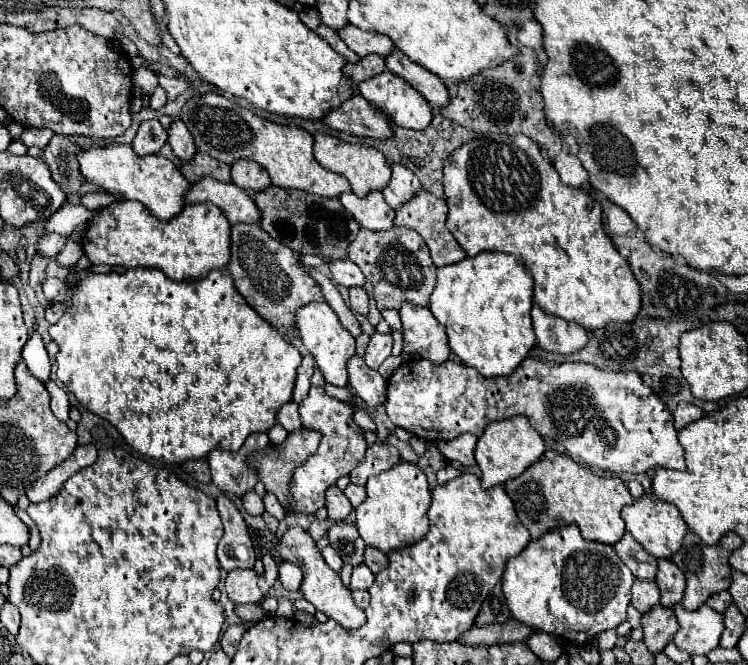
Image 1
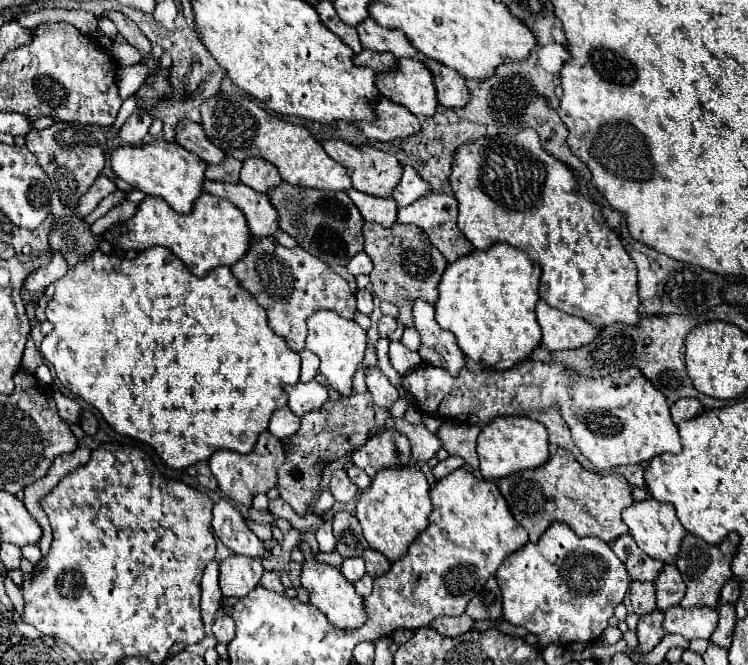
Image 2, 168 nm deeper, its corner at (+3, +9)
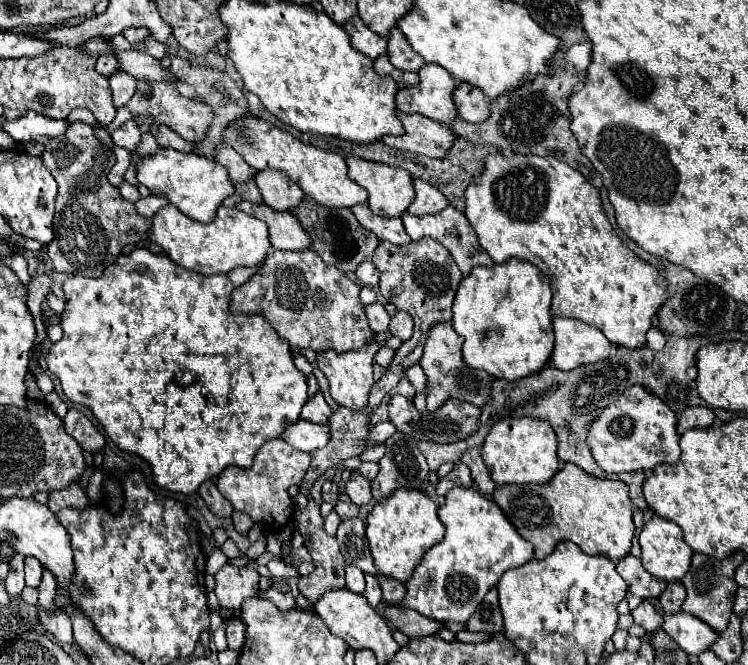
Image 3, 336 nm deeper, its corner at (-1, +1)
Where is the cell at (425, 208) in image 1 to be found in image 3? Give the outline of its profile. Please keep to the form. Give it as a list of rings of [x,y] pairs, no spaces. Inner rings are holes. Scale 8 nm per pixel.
[[[447,207],[447,209],[439,211],[439,213],[427,215],[427,217],[415,217],[415,215],[405,213],[401,219],[403,219],[405,231],[409,233],[409,237],[411,237],[413,241],[419,241],[419,239],[423,239],[423,237],[431,237],[431,239],[443,243],[443,247],[451,253],[451,257],[455,259],[455,263],[457,263],[457,267],[461,269],[463,275],[469,275],[471,269],[477,267],[477,265],[485,265],[485,267],[495,265],[493,259],[489,257],[489,253],[479,245],[479,239],[477,239],[477,235],[475,235],[475,231],[473,231],[469,219],[467,219],[463,213],[459,213],[455,207]]]

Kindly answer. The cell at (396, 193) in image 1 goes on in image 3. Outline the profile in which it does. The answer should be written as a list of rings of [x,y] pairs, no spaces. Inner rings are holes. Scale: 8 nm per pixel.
[[[415,181],[415,193],[417,193],[417,197],[409,209],[411,215],[439,213],[449,205],[447,197],[439,189],[435,189],[433,185],[429,185],[427,181]]]

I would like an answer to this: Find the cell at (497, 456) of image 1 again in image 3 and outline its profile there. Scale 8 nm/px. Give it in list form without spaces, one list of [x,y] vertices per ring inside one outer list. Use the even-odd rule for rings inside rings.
[[[507,417],[497,421],[485,437],[481,457],[497,485],[545,485],[559,471],[557,437],[545,419]]]

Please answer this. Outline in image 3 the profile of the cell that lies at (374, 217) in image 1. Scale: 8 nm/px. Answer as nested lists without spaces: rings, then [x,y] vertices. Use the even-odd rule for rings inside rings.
[[[355,205],[353,215],[359,219],[359,223],[369,229],[371,233],[375,233],[379,239],[383,241],[391,241],[395,245],[407,245],[411,241],[411,237],[405,233],[405,227],[401,223],[401,219],[389,219],[389,217],[377,217],[371,213],[369,205]]]

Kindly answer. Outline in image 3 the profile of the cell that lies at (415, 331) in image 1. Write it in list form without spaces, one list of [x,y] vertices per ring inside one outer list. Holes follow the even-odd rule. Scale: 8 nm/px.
[[[451,323],[435,325],[435,329],[431,329],[431,333],[425,341],[425,353],[419,361],[419,365],[423,367],[423,371],[427,375],[427,409],[429,411],[435,411],[437,405],[443,405],[447,399],[467,401],[477,407],[483,407],[487,401],[491,401],[493,377],[485,371],[469,367],[461,359],[461,345],[463,345],[463,337],[457,335],[457,331],[453,329]]]

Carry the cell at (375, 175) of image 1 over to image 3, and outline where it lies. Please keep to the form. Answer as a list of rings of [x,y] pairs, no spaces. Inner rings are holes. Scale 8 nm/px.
[[[349,157],[347,165],[349,165],[349,177],[357,185],[361,185],[363,189],[369,191],[369,207],[375,215],[379,215],[379,217],[401,217],[403,213],[407,213],[409,205],[415,201],[413,181],[411,181],[411,175],[405,169],[365,161],[365,159],[359,159],[359,157]]]

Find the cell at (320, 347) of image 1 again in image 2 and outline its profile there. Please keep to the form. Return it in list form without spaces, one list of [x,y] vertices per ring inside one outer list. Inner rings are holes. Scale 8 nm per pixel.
[[[315,311],[307,319],[307,349],[313,351],[321,359],[321,373],[327,377],[329,385],[337,389],[343,397],[351,395],[351,383],[353,375],[357,371],[357,365],[363,361],[365,353],[365,343],[367,343],[367,333],[353,321],[339,317],[333,311]]]

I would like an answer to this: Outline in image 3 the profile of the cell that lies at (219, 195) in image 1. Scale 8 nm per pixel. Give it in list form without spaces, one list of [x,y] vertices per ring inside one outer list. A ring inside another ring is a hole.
[[[241,203],[239,209],[267,223],[273,249],[303,251],[311,247],[309,233],[301,227],[299,219],[291,215],[291,211],[275,211],[267,205],[257,205],[257,203]]]

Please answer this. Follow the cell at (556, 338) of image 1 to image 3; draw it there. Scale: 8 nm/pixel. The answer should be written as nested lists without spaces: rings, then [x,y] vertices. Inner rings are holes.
[[[553,317],[555,349],[551,363],[561,371],[571,371],[579,365],[605,361],[609,357],[611,343],[603,333],[579,319]]]

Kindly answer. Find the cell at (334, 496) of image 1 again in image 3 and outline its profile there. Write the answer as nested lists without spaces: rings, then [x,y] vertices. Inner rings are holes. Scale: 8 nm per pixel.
[[[357,471],[351,473],[351,479],[345,485],[345,493],[349,495],[349,499],[357,505],[367,505],[373,495],[371,495],[371,479],[359,475]]]

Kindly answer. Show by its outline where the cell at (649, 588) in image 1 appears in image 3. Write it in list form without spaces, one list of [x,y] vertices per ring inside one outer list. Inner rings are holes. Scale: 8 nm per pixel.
[[[643,601],[635,611],[633,611],[635,623],[641,625],[647,633],[653,633],[657,627],[661,627],[663,623],[663,615],[659,613],[659,609],[651,603],[651,601]]]

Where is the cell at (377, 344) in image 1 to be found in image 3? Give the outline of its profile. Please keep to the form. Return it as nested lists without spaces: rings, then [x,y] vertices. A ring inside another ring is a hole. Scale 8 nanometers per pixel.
[[[397,311],[391,317],[389,331],[391,331],[391,335],[399,337],[401,341],[411,339],[411,335],[413,335],[413,319],[411,319],[411,315],[409,313],[403,313],[403,311]]]

